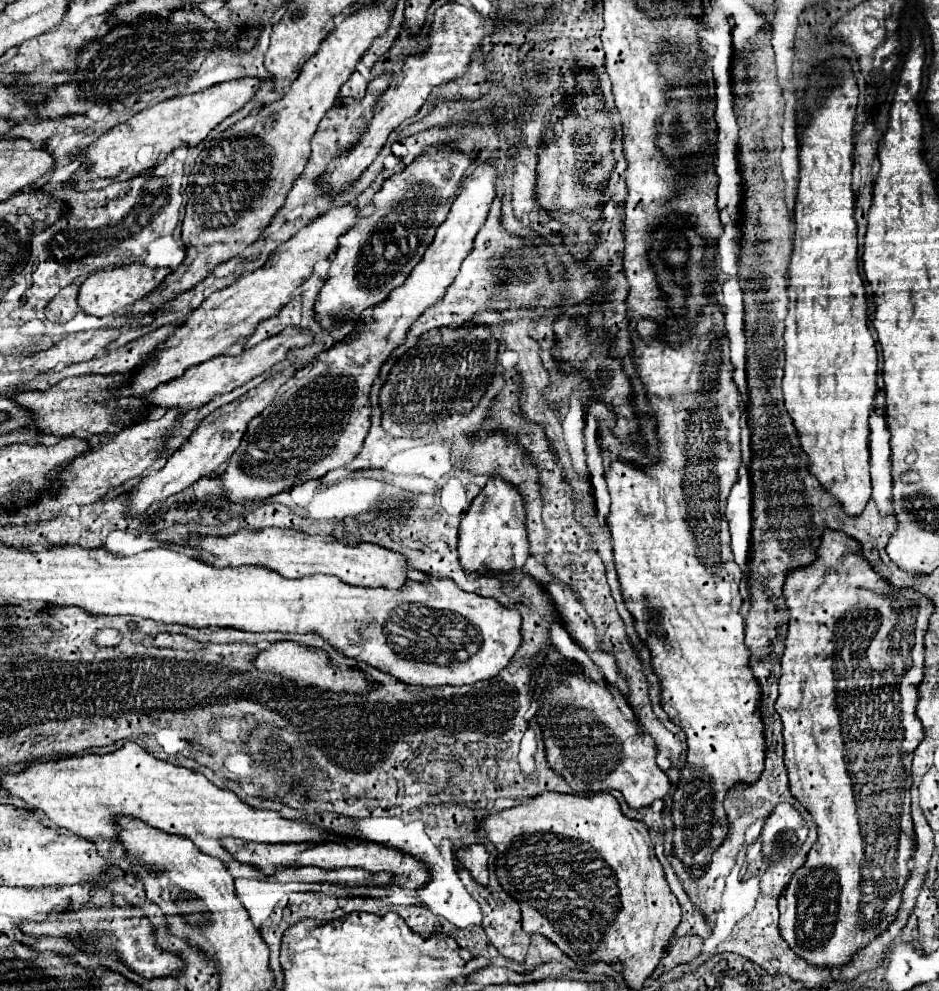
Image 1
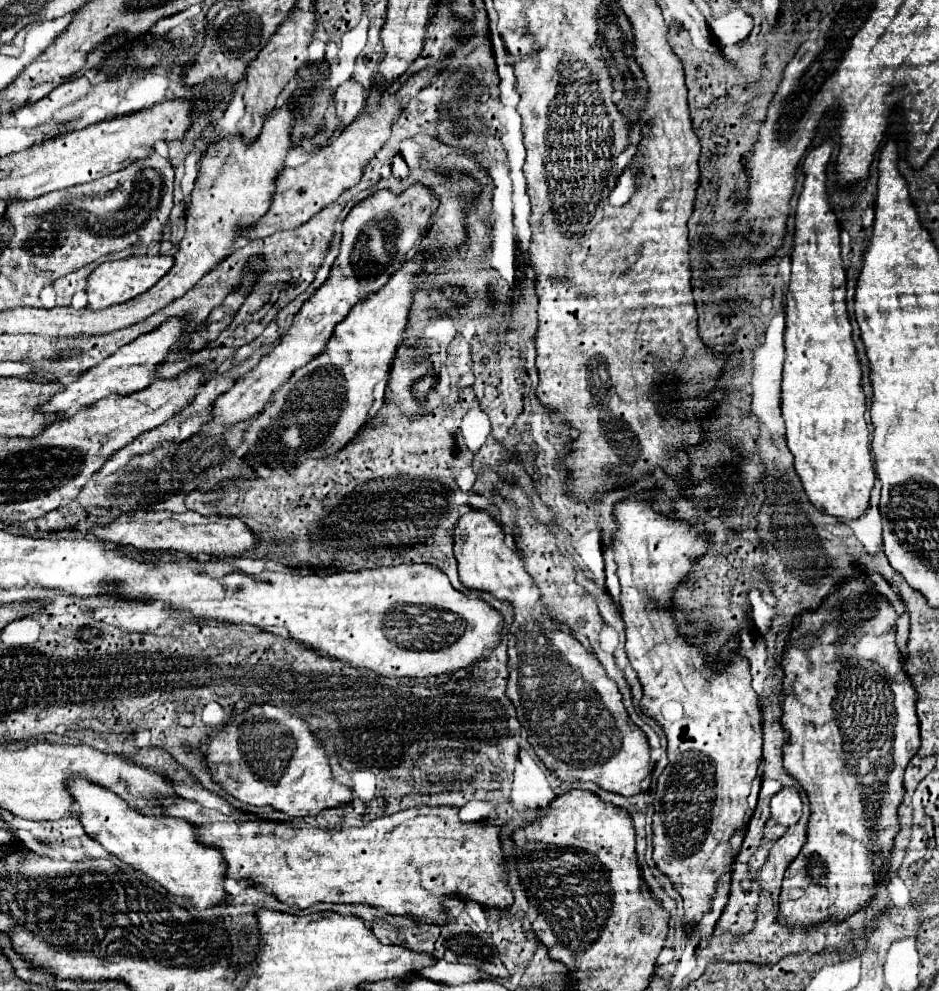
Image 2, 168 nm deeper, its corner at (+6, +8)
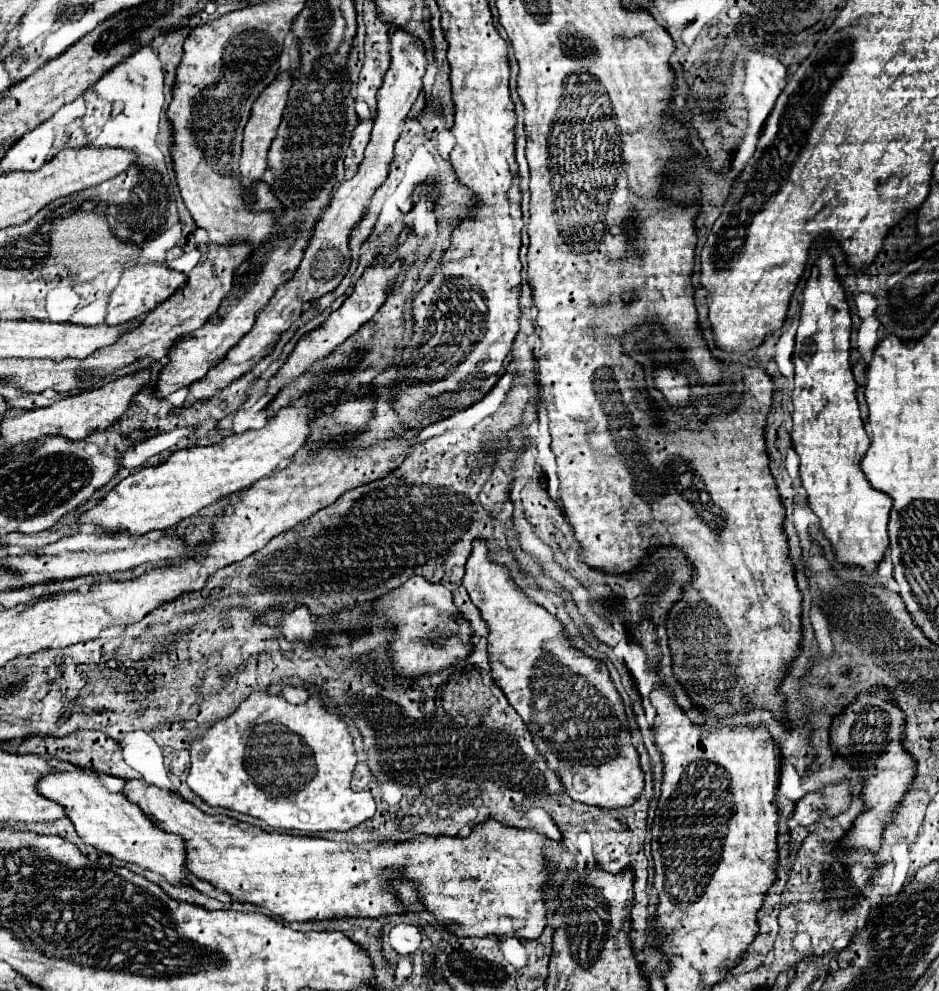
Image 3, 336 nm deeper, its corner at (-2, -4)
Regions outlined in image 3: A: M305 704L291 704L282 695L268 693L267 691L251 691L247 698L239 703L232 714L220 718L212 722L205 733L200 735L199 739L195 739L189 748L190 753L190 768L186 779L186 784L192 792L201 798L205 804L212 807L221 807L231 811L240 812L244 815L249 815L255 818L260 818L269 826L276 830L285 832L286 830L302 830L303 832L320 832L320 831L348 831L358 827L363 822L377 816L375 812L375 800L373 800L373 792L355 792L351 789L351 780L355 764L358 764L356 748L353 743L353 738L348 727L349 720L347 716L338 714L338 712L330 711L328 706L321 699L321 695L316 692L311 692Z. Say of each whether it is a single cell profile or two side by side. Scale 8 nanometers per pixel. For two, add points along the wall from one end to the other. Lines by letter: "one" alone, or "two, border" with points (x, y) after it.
A: one

